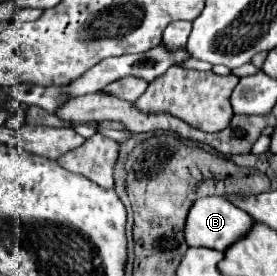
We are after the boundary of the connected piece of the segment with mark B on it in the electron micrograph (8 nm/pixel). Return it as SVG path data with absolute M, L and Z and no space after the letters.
M204 197L194 203L190 215L186 219L186 241L190 247L208 247L216 251L226 251L238 239L242 239L254 227L254 219L242 211L240 207L232 205L228 199L218 197Z

